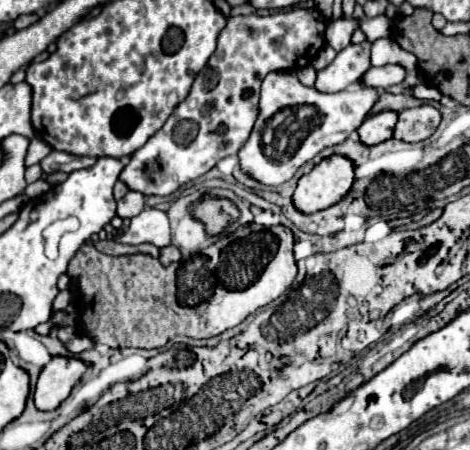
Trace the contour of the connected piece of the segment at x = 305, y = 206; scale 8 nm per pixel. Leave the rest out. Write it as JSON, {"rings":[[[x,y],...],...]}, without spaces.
{"rings":[[[345,155],[325,157],[311,173],[303,175],[293,193],[293,203],[303,213],[315,213],[339,203],[355,181],[355,163]]]}

